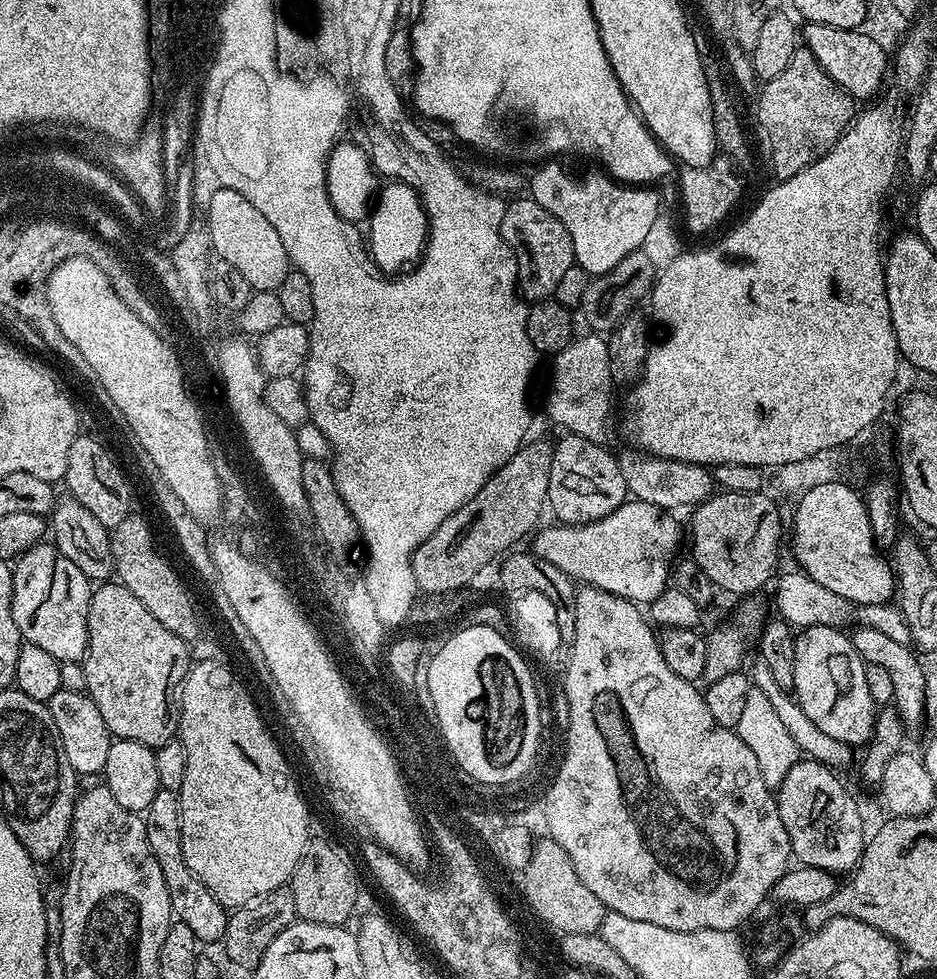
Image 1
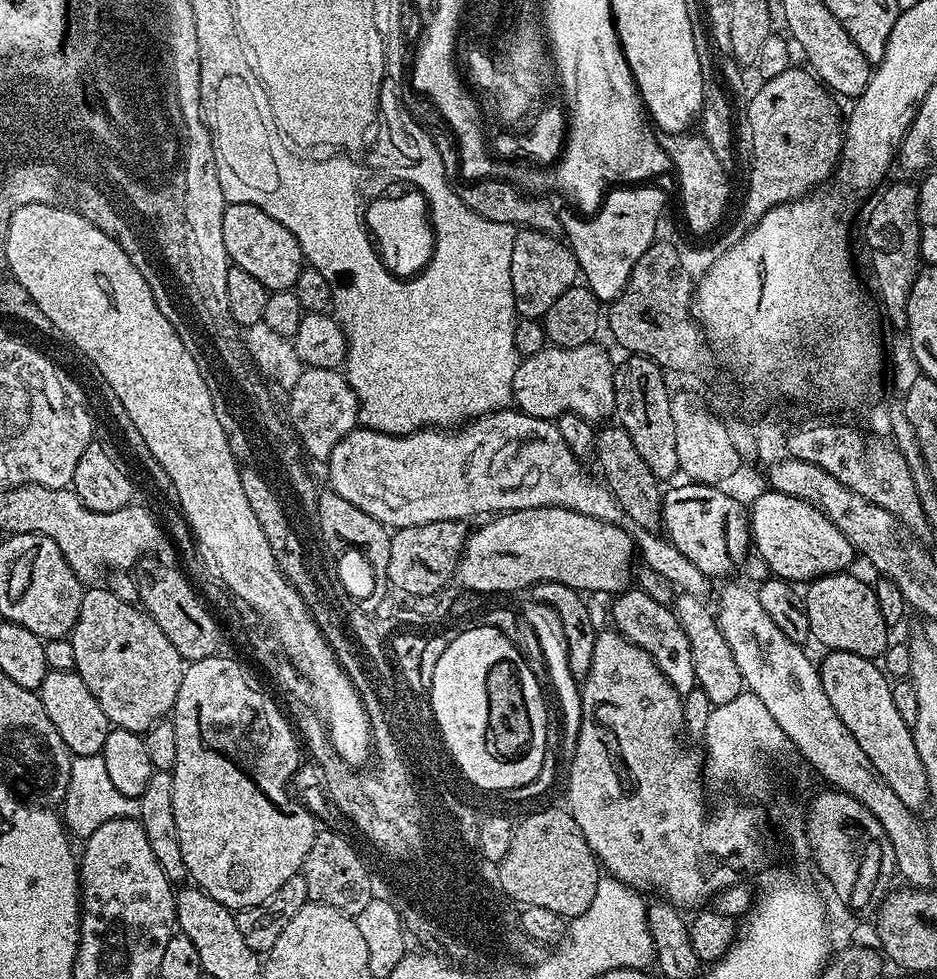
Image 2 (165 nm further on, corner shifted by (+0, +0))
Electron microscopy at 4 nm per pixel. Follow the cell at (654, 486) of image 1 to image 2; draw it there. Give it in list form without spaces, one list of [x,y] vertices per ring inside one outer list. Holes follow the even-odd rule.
[[[593,342],[586,346],[574,346],[573,348],[558,348],[546,346],[538,350],[538,354],[523,357],[520,365],[514,370],[512,379],[512,404],[517,409],[534,418],[542,418],[553,422],[559,421],[564,413],[578,414],[589,422],[604,420],[611,417],[616,410],[614,402],[614,371],[613,361],[608,361],[608,356],[599,348],[599,343]]]

